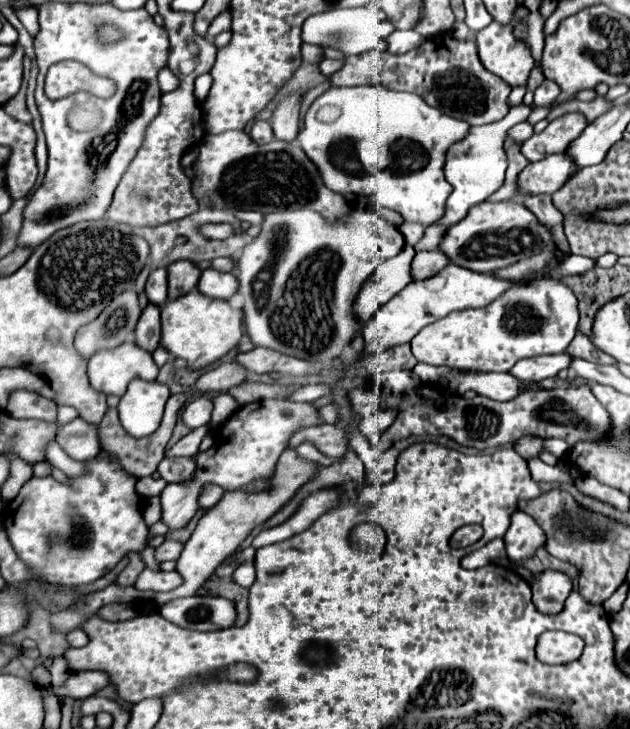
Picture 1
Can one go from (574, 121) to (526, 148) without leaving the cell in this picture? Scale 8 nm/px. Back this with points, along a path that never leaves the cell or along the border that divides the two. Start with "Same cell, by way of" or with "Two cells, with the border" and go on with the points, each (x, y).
Same cell, by way of (571, 133), (547, 141), (531, 142)

